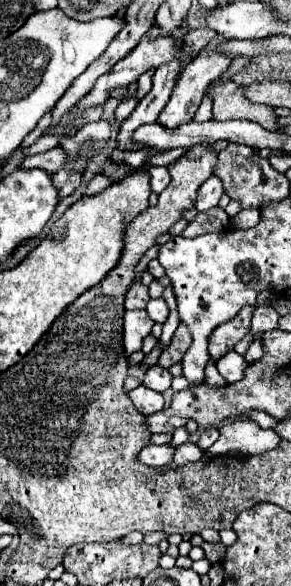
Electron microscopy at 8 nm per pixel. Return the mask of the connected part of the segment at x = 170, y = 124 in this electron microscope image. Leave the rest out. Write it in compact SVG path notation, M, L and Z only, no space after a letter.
M215 36L215 38L203 48L203 52L201 52L189 66L185 66L183 74L179 76L179 80L177 80L177 84L175 84L175 88L173 88L171 100L167 102L167 106L163 108L163 112L161 112L159 118L157 118L159 124L163 124L163 126L167 126L167 128L175 128L175 126L181 126L181 124L193 120L193 114L195 114L195 110L199 108L201 98L203 98L207 86L209 86L213 80L217 80L217 78L227 70L229 62L231 62L231 56L227 56L223 50L217 50L219 46L225 44L225 40L227 40L225 36Z

